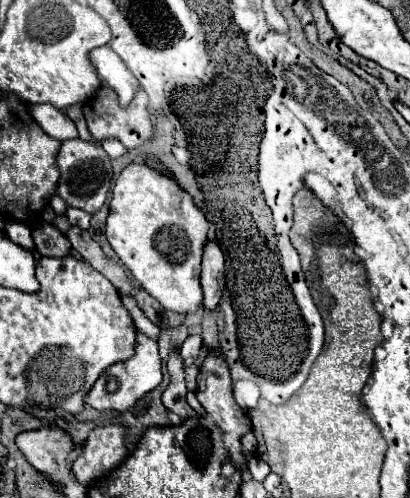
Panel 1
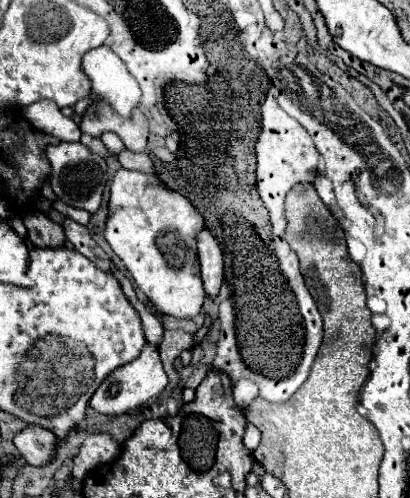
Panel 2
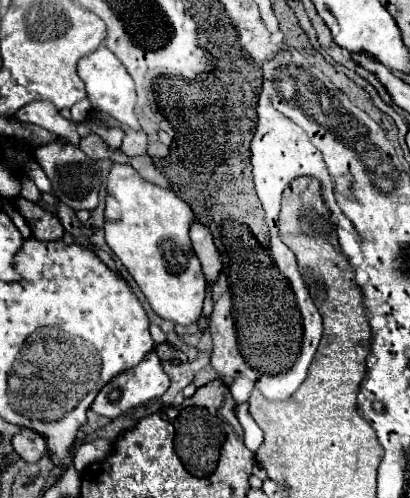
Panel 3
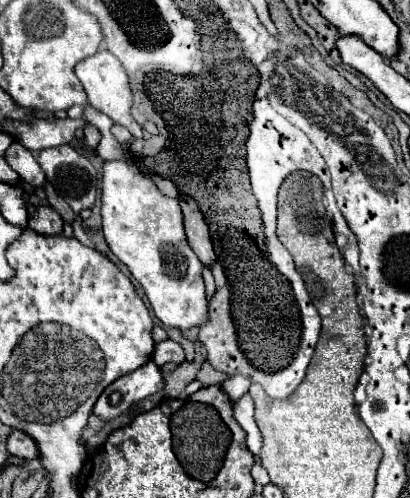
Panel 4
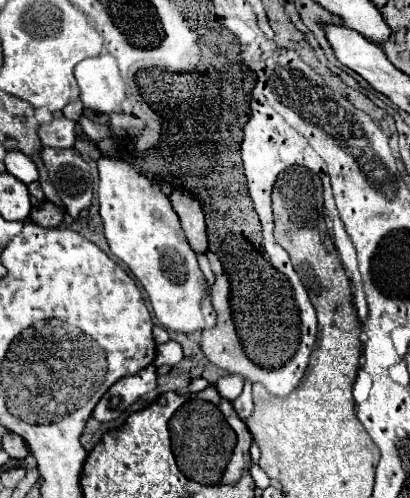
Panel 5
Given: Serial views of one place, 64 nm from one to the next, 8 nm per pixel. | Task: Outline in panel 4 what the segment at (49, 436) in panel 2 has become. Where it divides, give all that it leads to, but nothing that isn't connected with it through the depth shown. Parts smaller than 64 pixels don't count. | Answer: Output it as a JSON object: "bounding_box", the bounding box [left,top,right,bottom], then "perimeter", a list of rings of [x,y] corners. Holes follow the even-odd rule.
{"bounding_box":[8,430,40,460],"perimeter":[[[14,430],[8,438],[8,452],[22,458],[22,460],[34,460],[40,456],[38,452],[38,446],[34,442],[32,436],[28,436],[26,432],[20,432],[20,430]]]}

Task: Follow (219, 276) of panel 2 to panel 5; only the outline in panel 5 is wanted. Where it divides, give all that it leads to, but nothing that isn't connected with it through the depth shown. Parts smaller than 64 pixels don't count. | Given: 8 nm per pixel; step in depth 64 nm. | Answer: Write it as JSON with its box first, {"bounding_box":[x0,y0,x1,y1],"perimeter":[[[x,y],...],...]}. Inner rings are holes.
{"bounding_box":[172,190,208,254],"perimeter":[[[176,190],[172,196],[172,206],[182,222],[184,234],[192,246],[194,252],[206,254],[208,252],[208,238],[206,238],[206,224],[204,224],[204,214],[200,208],[200,202],[186,192]]]}

